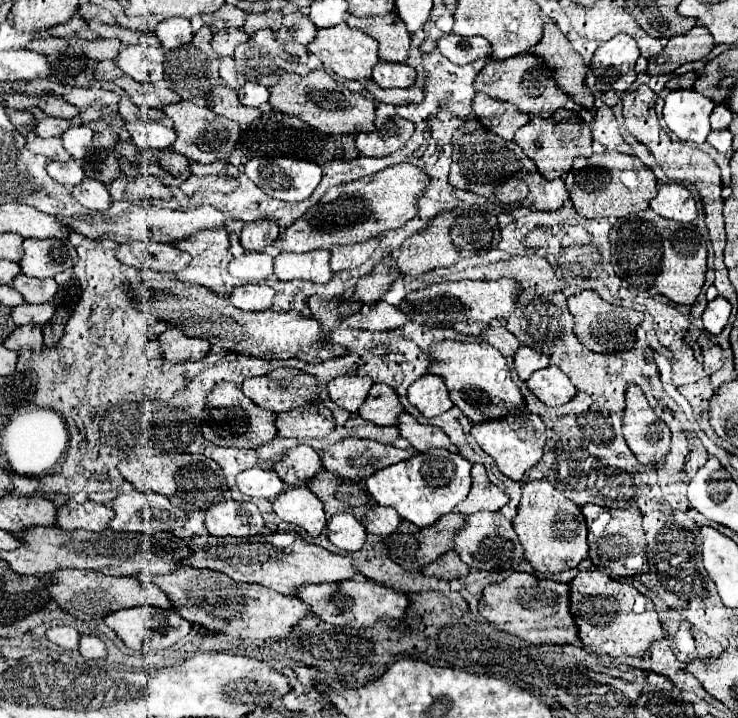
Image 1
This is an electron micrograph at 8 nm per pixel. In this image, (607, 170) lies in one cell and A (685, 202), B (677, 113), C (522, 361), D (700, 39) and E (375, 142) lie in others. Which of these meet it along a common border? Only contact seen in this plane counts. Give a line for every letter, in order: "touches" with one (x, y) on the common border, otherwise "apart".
A: touches (652, 198)
B: apart
C: apart
D: apart
E: apart

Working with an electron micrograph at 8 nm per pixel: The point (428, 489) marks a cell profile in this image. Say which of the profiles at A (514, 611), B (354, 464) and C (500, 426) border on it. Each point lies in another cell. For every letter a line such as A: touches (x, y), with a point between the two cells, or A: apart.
A: apart
B: touches (386, 467)
C: apart

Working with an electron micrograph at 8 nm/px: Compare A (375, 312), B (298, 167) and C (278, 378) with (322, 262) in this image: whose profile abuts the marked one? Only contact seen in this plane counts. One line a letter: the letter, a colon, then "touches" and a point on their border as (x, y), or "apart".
A: apart
B: apart
C: apart

